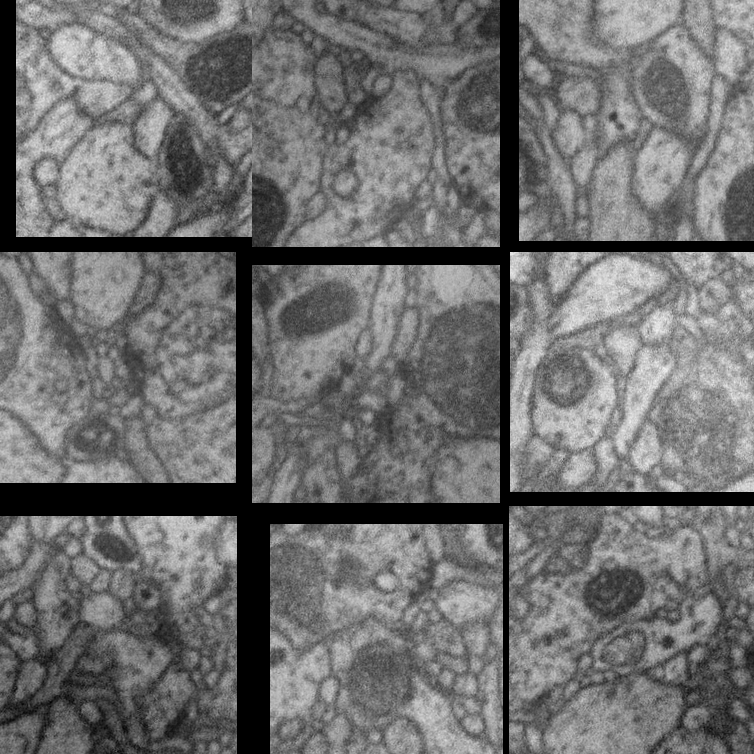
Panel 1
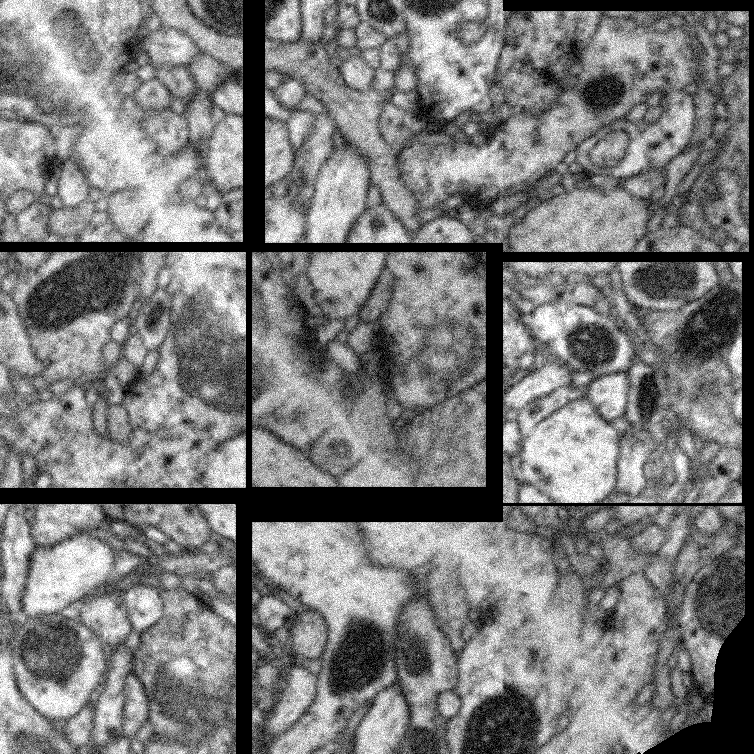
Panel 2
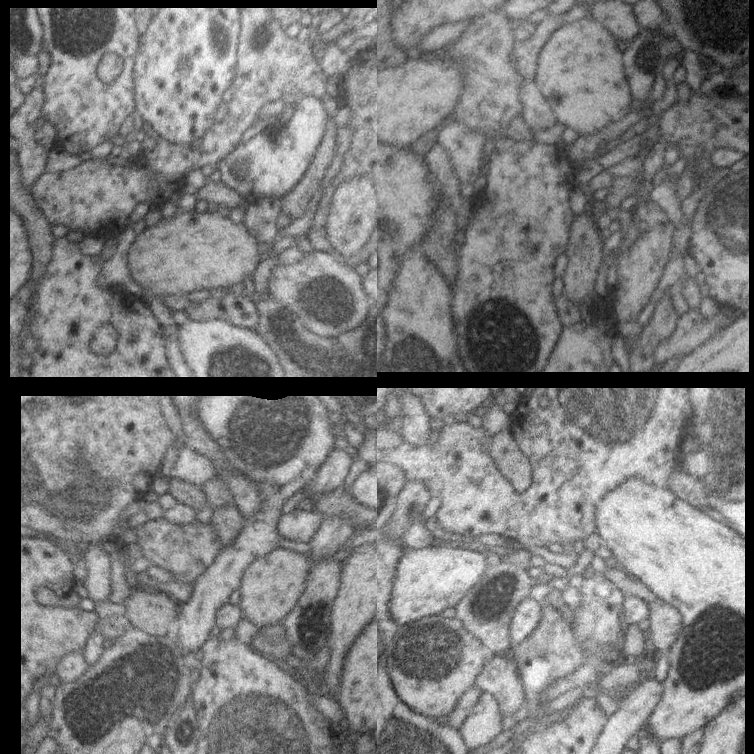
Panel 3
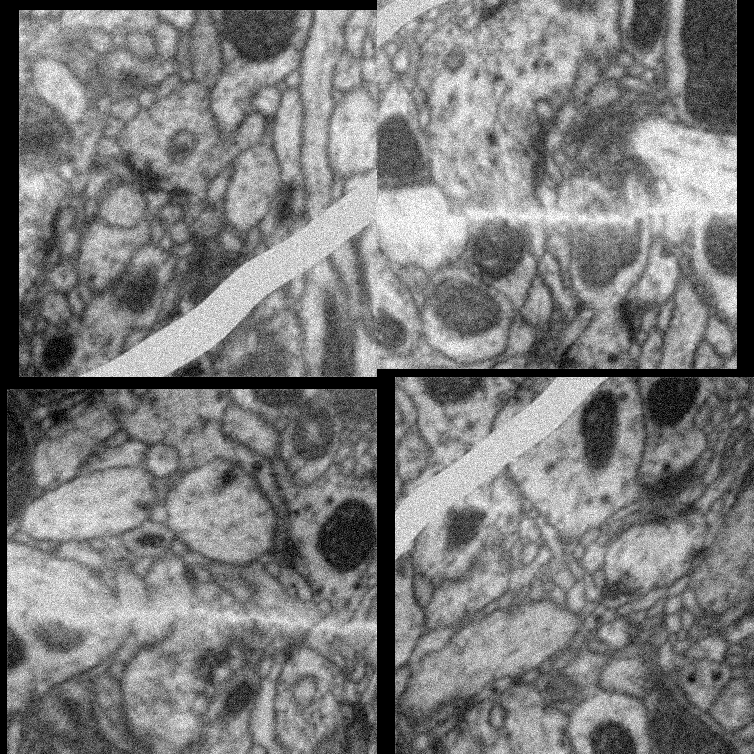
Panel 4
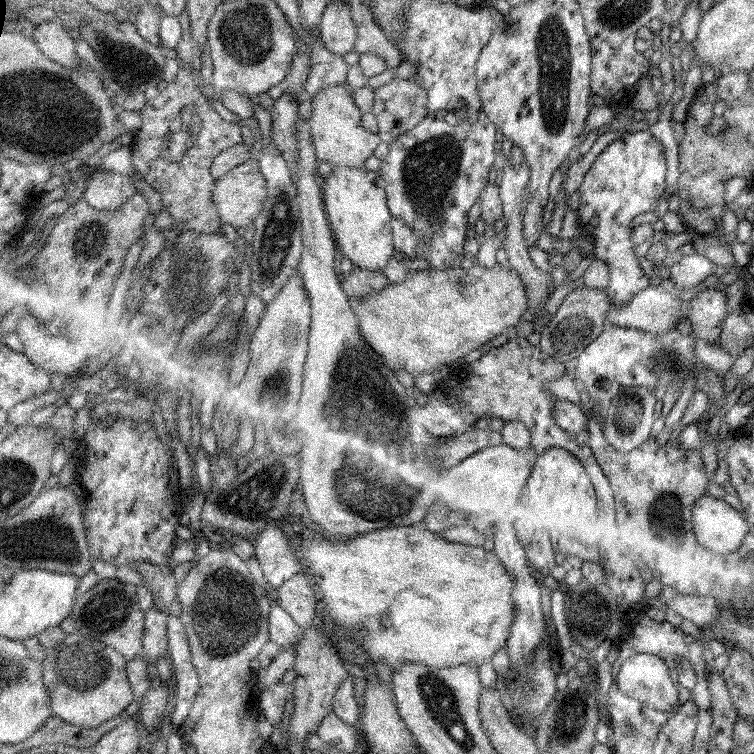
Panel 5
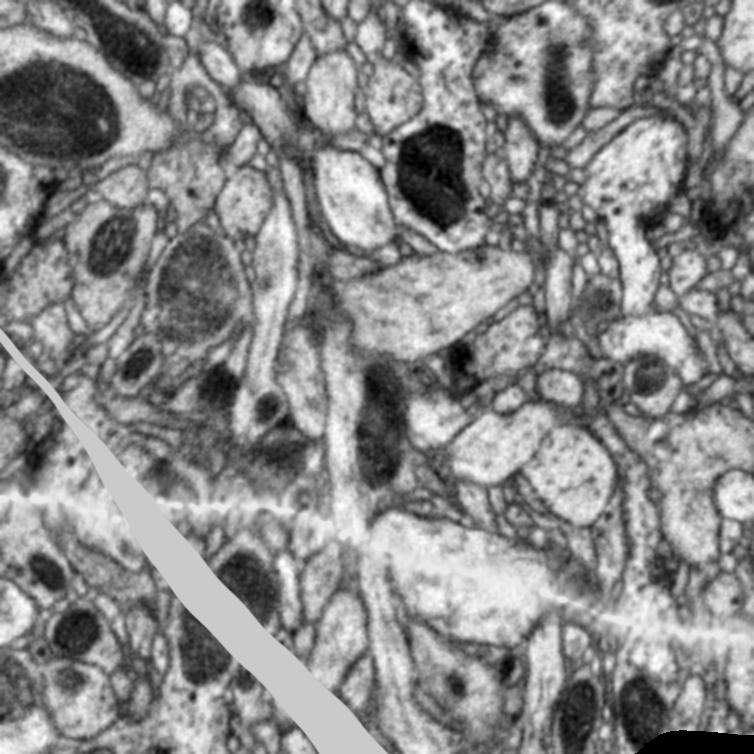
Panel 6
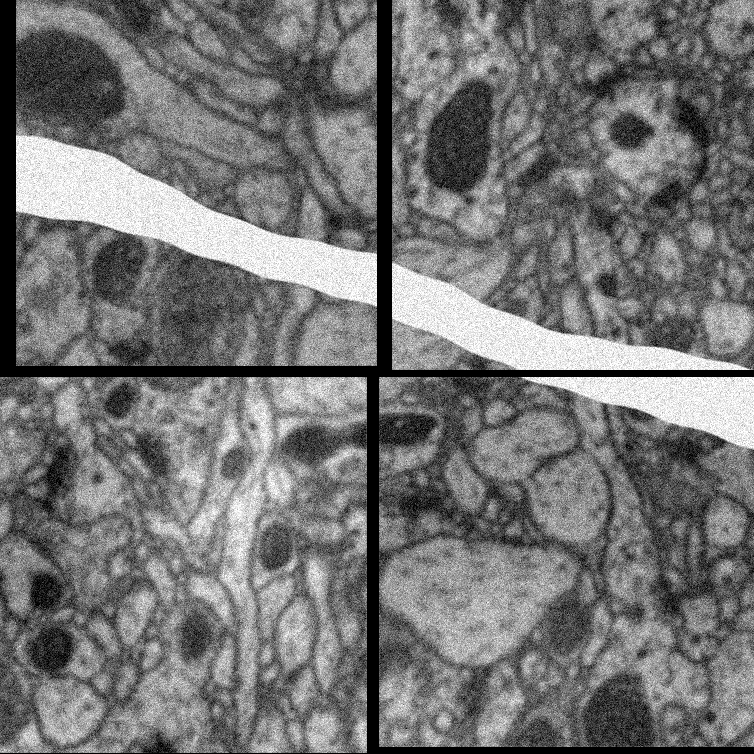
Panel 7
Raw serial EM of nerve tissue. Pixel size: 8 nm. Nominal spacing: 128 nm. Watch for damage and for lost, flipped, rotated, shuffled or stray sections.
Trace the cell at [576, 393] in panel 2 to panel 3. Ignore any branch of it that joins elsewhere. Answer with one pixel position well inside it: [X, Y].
[526, 55]

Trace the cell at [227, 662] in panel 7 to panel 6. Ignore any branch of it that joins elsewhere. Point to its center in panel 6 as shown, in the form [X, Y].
[247, 689]

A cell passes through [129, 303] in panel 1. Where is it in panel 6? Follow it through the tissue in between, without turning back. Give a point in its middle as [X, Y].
[350, 187]

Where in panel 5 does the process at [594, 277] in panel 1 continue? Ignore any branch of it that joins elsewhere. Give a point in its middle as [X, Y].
[33, 602]

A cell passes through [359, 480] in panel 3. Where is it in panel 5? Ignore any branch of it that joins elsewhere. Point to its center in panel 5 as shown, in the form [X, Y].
[339, 33]

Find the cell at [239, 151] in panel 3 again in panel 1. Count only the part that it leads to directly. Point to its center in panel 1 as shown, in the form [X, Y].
[699, 619]

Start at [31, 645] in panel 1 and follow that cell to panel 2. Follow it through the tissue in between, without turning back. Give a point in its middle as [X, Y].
[230, 96]

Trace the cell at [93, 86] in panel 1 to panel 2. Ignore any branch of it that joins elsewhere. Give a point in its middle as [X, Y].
[553, 377]

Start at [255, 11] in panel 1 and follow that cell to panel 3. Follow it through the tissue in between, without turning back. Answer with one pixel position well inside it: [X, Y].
[494, 86]

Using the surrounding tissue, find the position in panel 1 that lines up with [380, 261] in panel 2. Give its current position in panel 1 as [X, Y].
[136, 264]

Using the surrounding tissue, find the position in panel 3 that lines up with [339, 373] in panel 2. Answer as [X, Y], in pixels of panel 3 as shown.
[735, 420]

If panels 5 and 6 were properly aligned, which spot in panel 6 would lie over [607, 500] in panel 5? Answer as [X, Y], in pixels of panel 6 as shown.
[626, 471]

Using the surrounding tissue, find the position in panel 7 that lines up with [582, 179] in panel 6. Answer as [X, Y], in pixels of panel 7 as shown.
[605, 139]

